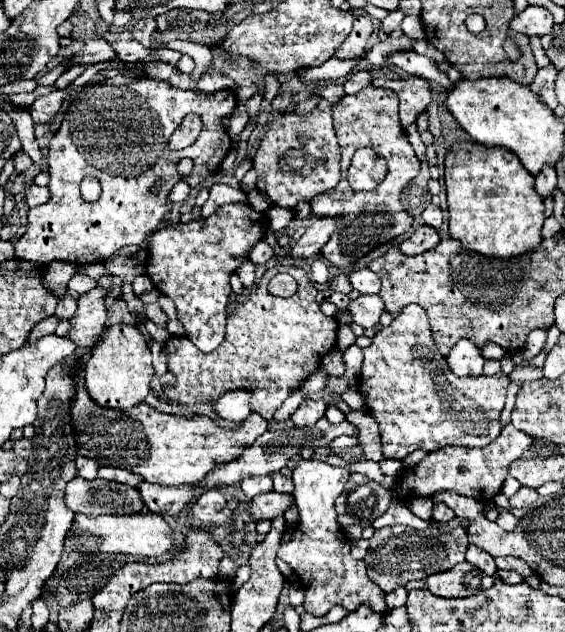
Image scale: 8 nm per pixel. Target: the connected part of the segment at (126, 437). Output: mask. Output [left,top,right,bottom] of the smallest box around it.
[70,356,268,486]

